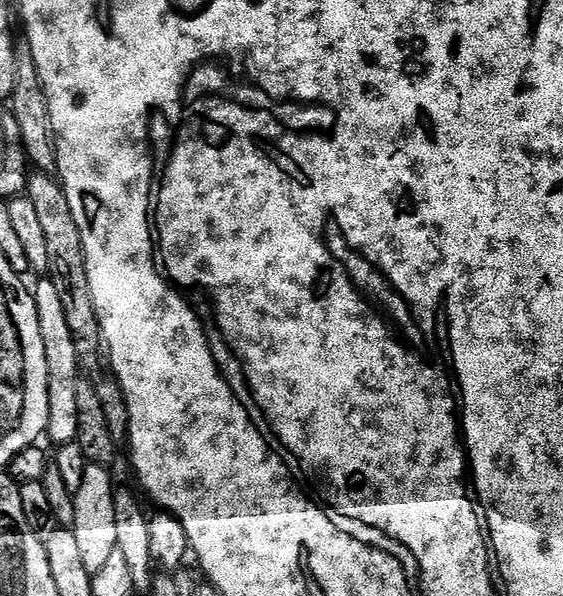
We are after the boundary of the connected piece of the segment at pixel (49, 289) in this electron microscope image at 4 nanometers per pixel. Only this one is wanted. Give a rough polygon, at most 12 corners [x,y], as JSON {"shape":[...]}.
{"shape":[[34,285],[55,446],[78,437],[81,369],[57,286]]}

